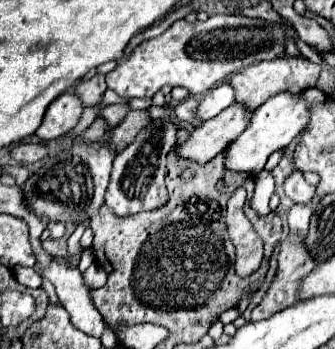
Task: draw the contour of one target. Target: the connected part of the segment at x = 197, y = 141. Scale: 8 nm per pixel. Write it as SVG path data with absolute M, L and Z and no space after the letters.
M239 103L229 105L217 117L195 127L189 139L177 147L177 155L181 159L201 165L211 161L217 153L221 153L227 147L227 143L231 143L237 135L241 135L241 131L249 123L249 117L251 111L243 109Z

